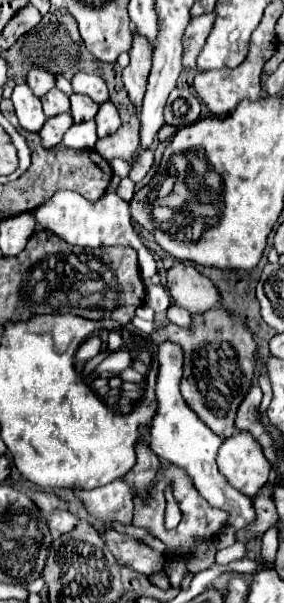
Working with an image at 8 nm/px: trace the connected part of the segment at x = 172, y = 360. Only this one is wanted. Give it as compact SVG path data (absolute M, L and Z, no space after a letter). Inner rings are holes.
M163 343L159 345L159 377L157 377L157 399L159 399L159 409L157 415L153 417L151 423L151 439L149 445L153 449L153 453L161 459L161 461L169 461L175 463L179 467L183 467L197 491L207 499L209 505L225 509L229 513L229 527L231 529L243 529L249 523L253 523L255 513L251 507L251 499L245 497L243 493L235 491L227 479L219 473L215 457L217 457L217 449L221 445L221 437L217 437L197 415L195 411L191 411L185 403L185 399L179 393L179 381L181 381L181 373L183 373L183 351L175 345L175 343Z

